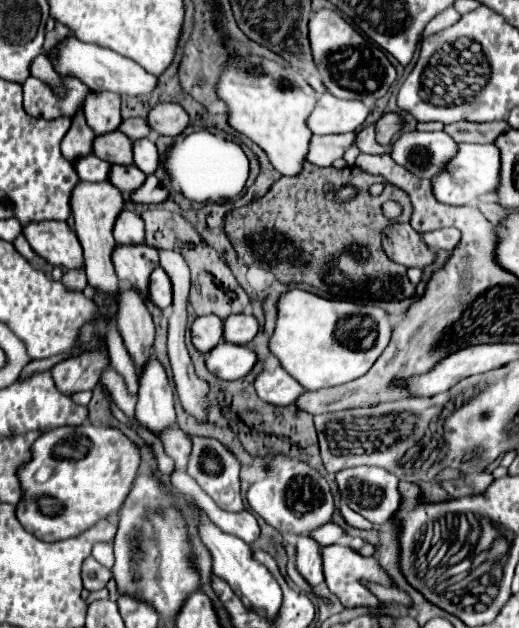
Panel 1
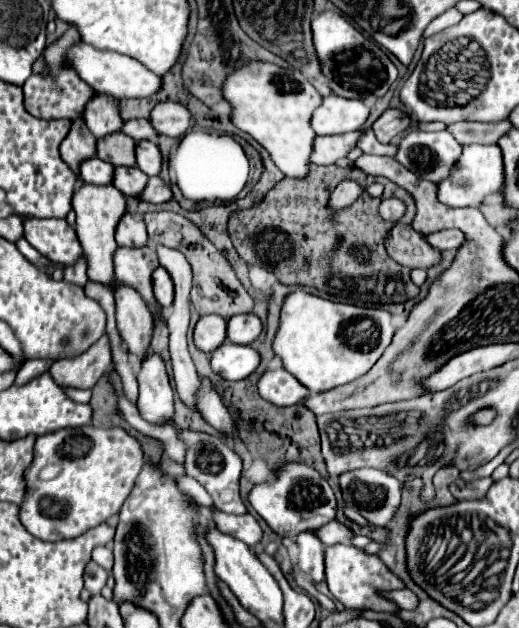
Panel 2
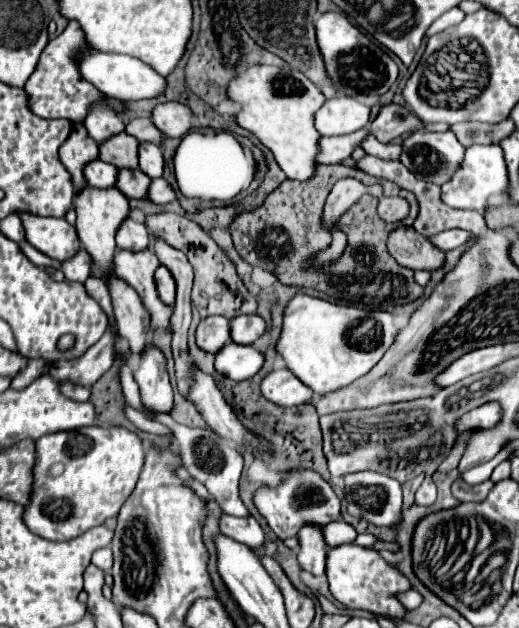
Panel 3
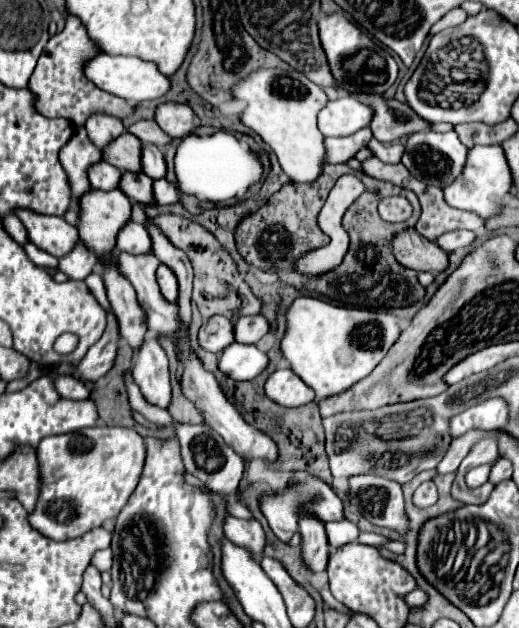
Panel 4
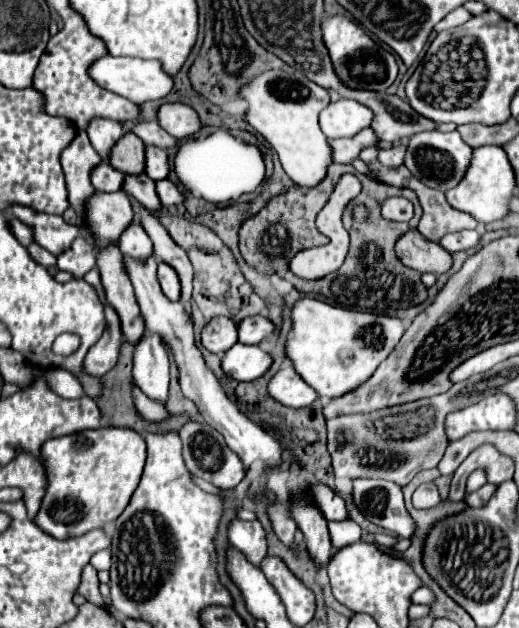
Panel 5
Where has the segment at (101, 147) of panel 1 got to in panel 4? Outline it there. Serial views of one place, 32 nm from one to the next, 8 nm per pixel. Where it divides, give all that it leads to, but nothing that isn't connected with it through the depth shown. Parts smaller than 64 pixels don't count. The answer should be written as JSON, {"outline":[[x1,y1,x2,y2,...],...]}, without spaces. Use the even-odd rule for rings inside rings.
{"outline":[[124,132,124,136,118,136,112,144,108,144,104,150,104,160,122,172,142,172,140,148,142,142,136,140,136,136,130,132]]}

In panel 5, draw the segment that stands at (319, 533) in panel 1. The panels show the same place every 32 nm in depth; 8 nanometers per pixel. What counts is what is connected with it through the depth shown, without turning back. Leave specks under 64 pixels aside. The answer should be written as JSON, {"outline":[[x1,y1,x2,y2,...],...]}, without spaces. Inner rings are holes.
{"outline":[[342,520,342,522,328,522,328,530,330,530,330,538,332,538,332,546,336,550,354,544,362,538,362,528,354,522,354,520]]}

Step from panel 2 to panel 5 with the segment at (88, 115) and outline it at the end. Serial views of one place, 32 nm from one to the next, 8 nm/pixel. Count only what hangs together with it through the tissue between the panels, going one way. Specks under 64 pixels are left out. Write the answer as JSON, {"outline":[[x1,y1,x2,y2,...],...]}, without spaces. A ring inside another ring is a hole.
{"outline":[[92,120,88,126,88,136,94,150,102,156,102,162,108,162,108,152,112,152,112,144,124,136,122,126,114,120]]}

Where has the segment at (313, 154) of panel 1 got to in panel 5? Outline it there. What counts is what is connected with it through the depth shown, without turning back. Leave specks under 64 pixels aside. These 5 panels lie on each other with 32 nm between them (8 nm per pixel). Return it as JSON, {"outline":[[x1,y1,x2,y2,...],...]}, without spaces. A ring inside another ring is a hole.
{"outline":[[366,128,364,132,356,134,354,138,342,138,342,140,330,140,332,148,334,148,334,160,342,162,342,164,352,164,360,152,368,146,378,144,378,136,376,132,372,132,372,128]]}

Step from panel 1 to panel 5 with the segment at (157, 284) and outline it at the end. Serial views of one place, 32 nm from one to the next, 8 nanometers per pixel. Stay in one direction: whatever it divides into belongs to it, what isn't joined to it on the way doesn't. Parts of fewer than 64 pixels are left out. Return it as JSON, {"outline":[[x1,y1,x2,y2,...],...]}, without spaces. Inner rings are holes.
{"outline":[[164,262,158,264,158,282,164,290,164,294,170,300,178,300,180,298,180,278,176,276,176,270]]}

